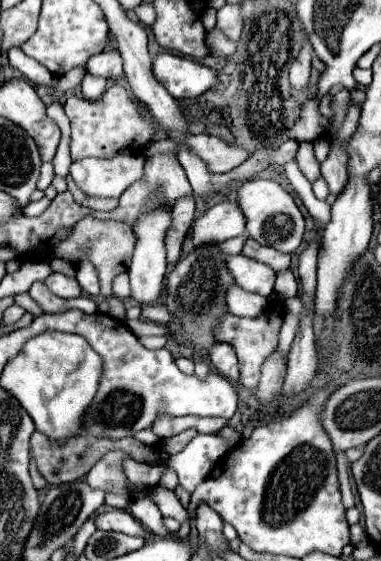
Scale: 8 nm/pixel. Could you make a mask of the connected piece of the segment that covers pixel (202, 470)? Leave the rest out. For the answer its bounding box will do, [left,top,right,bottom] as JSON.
[167,434,235,494]

